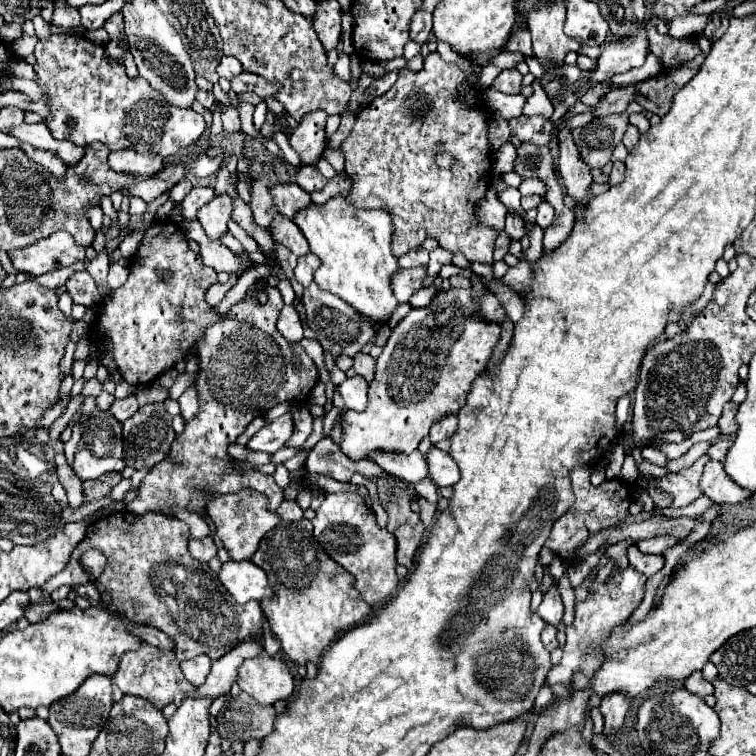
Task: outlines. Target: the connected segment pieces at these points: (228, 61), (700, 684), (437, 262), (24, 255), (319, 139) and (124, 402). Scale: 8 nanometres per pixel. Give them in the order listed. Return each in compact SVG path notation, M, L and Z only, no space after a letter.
M224 57L224 59L220 61L220 65L218 65L218 75L220 75L220 77L226 77L226 79L232 79L232 77L240 75L242 71L244 71L242 65L240 65L238 59L234 59L234 57Z
M694 671L694 673L692 673L692 675L690 675L686 681L684 681L684 687L686 687L688 691L692 691L694 695L700 695L700 697L712 695L712 691L714 691L712 683L704 679L702 671Z
M438 247L438 249L434 249L434 251L430 251L430 261L428 261L428 275L438 275L438 271L440 271L440 267L442 265L448 265L448 263L452 263L452 253L450 251L446 251L446 249L442 249L442 247Z
M56 231L50 237L40 239L28 247L10 251L8 257L12 265L18 267L18 271L42 275L84 261L84 247L74 243L70 233Z
M312 111L310 115L302 117L300 125L290 135L290 145L300 155L304 165L314 165L322 157L322 151L326 147L326 117L328 115L324 111Z
M128 395L128 397L124 397L124 399L116 399L114 403L112 403L112 407L110 407L110 413L118 419L118 421L126 421L126 419L130 419L136 411L138 411L138 401L136 401L136 397L134 395Z

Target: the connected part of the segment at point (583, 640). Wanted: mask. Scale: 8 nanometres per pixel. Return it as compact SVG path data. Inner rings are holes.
M628 565L624 571L618 571L618 569L612 571L606 583L602 583L596 591L592 591L584 601L576 603L574 623L566 627L566 645L562 647L562 653L564 653L562 661L560 665L552 667L552 671L546 677L546 683L550 687L554 683L570 685L572 675L578 671L582 671L586 677L594 675L594 671L600 667L602 653L598 649L592 649L590 645L600 645L616 625L628 621L628 617L632 615L644 597L644 583L646 583L646 575L642 575L632 565Z

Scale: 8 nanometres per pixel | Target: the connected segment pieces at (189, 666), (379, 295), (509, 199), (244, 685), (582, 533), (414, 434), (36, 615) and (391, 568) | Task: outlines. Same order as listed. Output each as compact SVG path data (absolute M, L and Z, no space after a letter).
M202 655L202 657L194 657L194 659L188 659L188 661L182 661L180 663L180 669L184 673L184 677L192 683L192 685L202 685L206 675L210 673L210 665L212 665L212 659Z
M336 195L322 205L310 203L306 209L298 211L292 221L306 237L310 253L314 253L322 261L320 269L314 273L314 281L322 289L350 303L368 319L386 323L392 311L398 307L398 301L394 299L390 287L390 275L394 275L394 271L400 271L398 261L390 251L390 213L358 209L350 205L344 195Z
M508 187L506 191L498 193L498 199L500 199L502 203L506 203L506 207L508 207L510 211L524 213L522 207L520 207L520 191L518 191L518 189L510 189L510 187Z
M266 651L240 665L236 683L260 705L274 705L280 699L288 699L294 691L288 665L282 659L270 657Z
M576 467L572 473L572 491L576 495L576 503L554 523L552 533L545 542L545 547L562 558L577 558L574 552L585 543L590 535L600 533L608 527L614 527L628 515L630 497L626 495L624 479L610 479L602 485L594 487L590 483L590 467Z
M440 289L438 295L426 305L412 309L392 331L382 355L376 361L376 377L370 383L368 407L364 411L346 411L342 429L342 453L352 461L364 459L372 451L398 451L412 453L418 443L428 435L430 427L444 415L458 413L466 405L472 381L486 369L494 345L500 339L498 323L486 321L478 311L478 295L472 289Z
M38 603L38 605L30 605L24 617L28 619L28 623L38 623L38 621L44 621L54 611L58 611L56 603Z
M328 493L322 505L316 509L312 525L314 539L330 555L330 559L334 559L340 567L354 575L354 589L358 591L362 601L378 609L378 605L386 603L394 595L394 591L398 589L394 537L386 529L378 529L374 513L366 509L360 495Z

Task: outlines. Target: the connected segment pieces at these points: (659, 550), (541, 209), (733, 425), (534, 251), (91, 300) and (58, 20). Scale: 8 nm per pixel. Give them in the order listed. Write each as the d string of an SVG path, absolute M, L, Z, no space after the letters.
M666 535L666 537L654 537L654 539L644 539L640 541L636 547L642 551L642 553L650 553L650 555L662 555L668 547L672 547L674 543L678 543L674 537Z
M542 201L542 203L538 205L538 217L536 217L536 223L538 223L542 229L546 229L546 227L552 223L552 219L554 219L554 209L552 209L546 201Z
M728 401L726 407L724 407L724 413L722 413L720 421L718 421L718 427L720 427L722 435L734 435L736 433L736 429L738 429L738 423L734 419L736 411L738 411L738 405L732 403L732 401Z
M534 225L532 229L528 229L528 235L530 235L530 249L524 251L524 257L528 261L536 261L540 255L542 255L542 229L538 225Z
M76 271L68 281L66 281L66 291L72 297L74 303L92 307L100 301L98 287L88 271Z
M75 8L56 9L52 23L58 25L58 27L66 27L66 29L78 27L78 25L80 25L80 13L78 13L78 9Z

